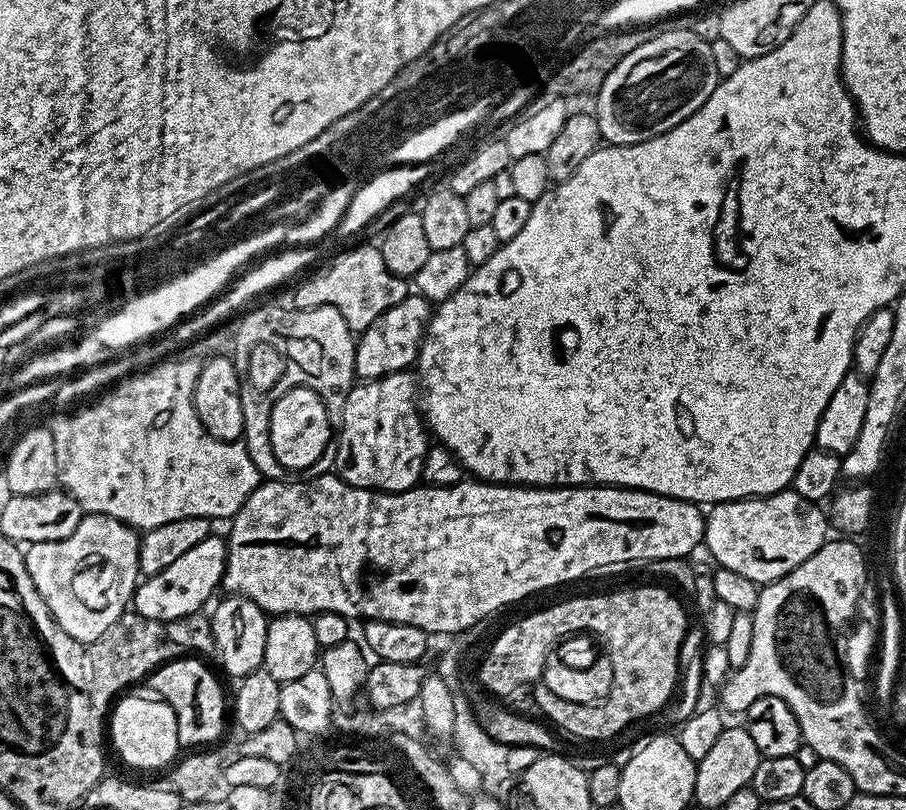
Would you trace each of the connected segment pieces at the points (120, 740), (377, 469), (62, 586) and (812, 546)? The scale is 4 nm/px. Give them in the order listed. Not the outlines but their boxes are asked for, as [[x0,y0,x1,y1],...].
[[110,695,182,769],[335,371,430,492],[26,512,140,645],[703,490,829,586]]

